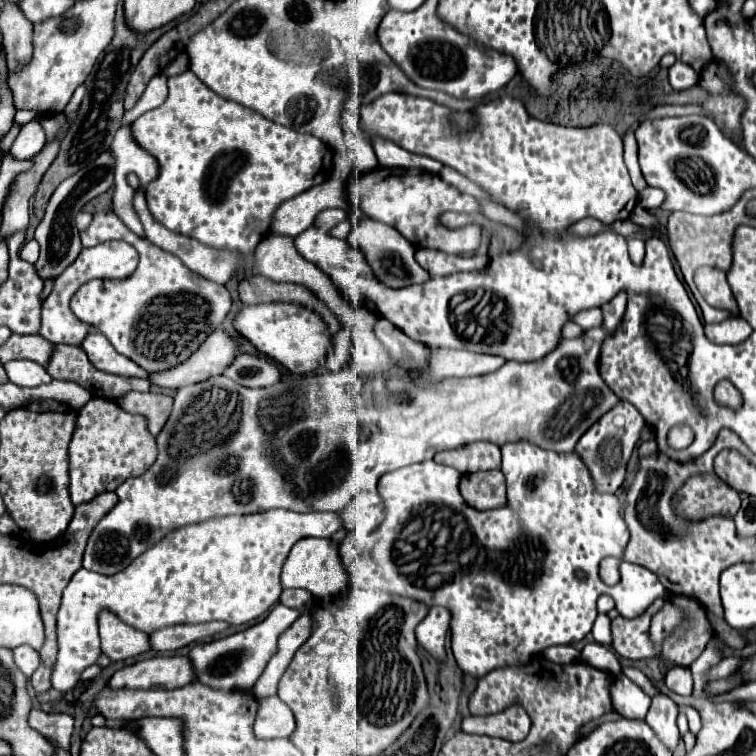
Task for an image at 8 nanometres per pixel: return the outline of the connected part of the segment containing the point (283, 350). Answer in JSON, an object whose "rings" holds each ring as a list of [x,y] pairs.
{"rings":[[[274,302],[272,306],[244,306],[234,318],[234,328],[258,350],[258,354],[284,366],[290,374],[308,374],[318,370],[330,346],[330,334],[312,310],[280,306],[280,302]]]}

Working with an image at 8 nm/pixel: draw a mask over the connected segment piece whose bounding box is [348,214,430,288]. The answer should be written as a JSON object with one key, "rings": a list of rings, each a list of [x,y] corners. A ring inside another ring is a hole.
{"rings":[[[350,214],[350,222],[352,222],[352,232],[348,236],[348,242],[352,248],[358,248],[372,274],[388,288],[404,288],[410,284],[422,284],[430,278],[430,274],[414,260],[414,246],[396,230],[392,230],[390,226],[384,226],[382,222],[370,220],[370,218],[356,218],[356,214]]]}

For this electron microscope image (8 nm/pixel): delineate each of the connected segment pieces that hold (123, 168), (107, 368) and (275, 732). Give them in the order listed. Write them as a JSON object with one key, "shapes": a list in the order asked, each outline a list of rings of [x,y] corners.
{"shapes":[[[[130,126],[120,128],[110,144],[110,152],[116,160],[114,178],[118,186],[122,186],[122,180],[126,180],[130,172],[134,172],[140,178],[140,188],[144,188],[146,182],[150,182],[156,176],[158,166],[152,156],[144,154],[144,150],[140,150],[140,146],[132,142],[132,134],[128,134],[128,130]]],[[[92,330],[84,338],[82,348],[84,348],[86,356],[90,358],[90,362],[102,372],[112,372],[118,376],[138,376],[138,378],[148,376],[148,372],[142,370],[140,366],[136,366],[130,358],[116,354],[116,350],[112,350],[112,344],[96,330]]],[[[260,698],[260,710],[254,722],[254,734],[256,738],[278,738],[278,740],[290,740],[290,734],[296,728],[294,715],[280,698]]]]}

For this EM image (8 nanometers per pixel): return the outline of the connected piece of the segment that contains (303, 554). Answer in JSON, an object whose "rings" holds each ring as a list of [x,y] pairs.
{"rings":[[[305,538],[294,546],[294,556],[290,556],[282,568],[282,588],[304,588],[314,596],[328,596],[348,584],[348,574],[344,574],[344,564],[338,556],[338,543],[326,539],[330,538]]]}

